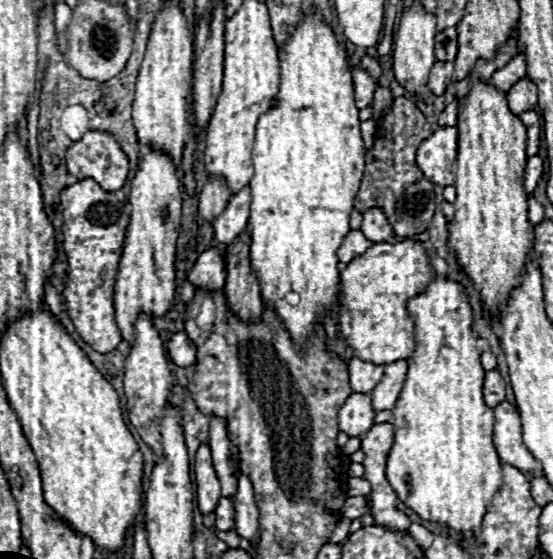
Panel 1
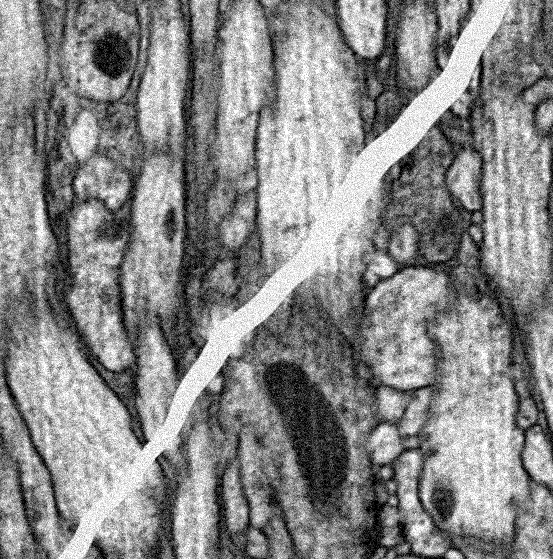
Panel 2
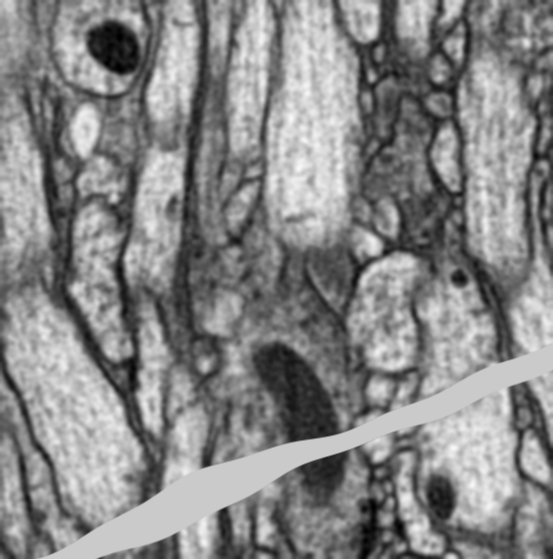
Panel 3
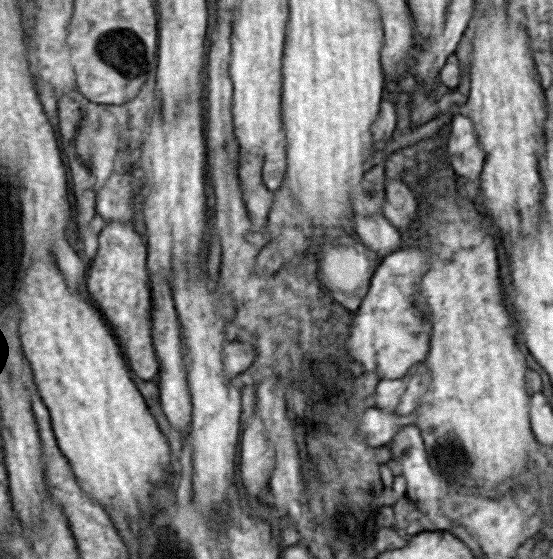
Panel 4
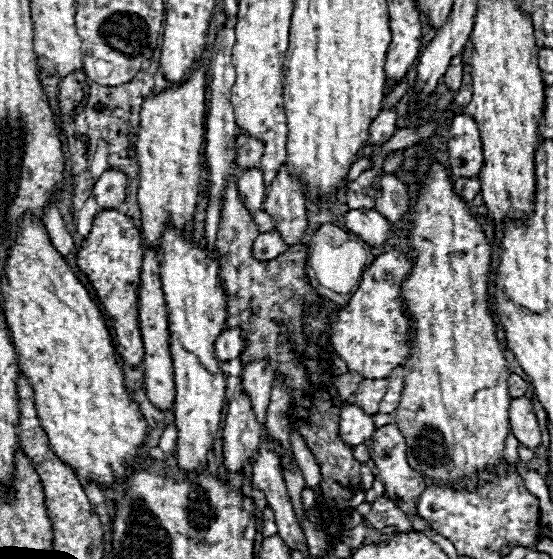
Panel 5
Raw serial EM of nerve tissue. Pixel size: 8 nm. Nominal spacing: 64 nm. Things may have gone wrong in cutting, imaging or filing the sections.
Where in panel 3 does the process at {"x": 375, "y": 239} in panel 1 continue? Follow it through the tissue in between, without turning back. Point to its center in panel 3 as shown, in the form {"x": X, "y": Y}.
{"x": 388, "y": 215}

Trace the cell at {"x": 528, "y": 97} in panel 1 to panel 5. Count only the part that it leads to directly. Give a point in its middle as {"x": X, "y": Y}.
{"x": 550, "y": 62}

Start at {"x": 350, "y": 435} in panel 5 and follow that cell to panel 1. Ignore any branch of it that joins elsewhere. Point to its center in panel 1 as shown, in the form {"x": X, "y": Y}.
{"x": 356, "y": 418}

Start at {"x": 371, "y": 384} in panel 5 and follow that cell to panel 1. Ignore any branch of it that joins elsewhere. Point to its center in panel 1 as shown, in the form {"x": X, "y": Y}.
{"x": 364, "y": 376}

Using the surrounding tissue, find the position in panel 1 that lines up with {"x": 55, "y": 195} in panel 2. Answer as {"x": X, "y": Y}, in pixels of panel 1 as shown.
{"x": 50, "y": 177}

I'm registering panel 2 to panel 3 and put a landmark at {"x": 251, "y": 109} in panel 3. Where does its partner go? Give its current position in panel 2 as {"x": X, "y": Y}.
{"x": 241, "y": 111}

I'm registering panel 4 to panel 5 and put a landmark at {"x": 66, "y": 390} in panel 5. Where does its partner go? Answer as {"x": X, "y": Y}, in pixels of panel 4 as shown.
{"x": 82, "y": 410}

